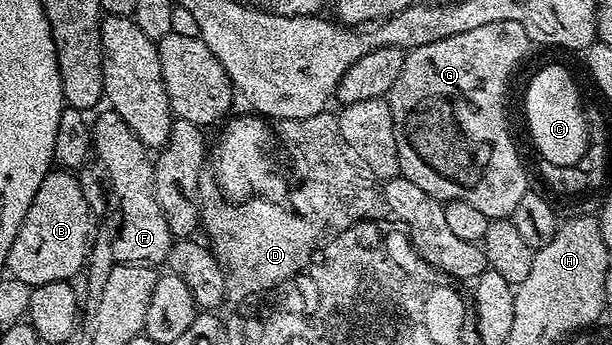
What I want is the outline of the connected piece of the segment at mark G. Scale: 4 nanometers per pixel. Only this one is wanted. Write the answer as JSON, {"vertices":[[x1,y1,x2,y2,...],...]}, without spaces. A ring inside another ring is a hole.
{"vertices":[[492,21,492,25,480,25,480,29,468,29,468,33,456,33,456,37,444,37,440,41,411,47,406,51,404,69,400,71,400,77,396,77,396,85,392,85,388,96,392,121,396,129,396,149,400,157,398,170,401,178,413,181,434,199,468,201,468,205,480,209,480,213,484,213,484,217,489,219,509,219,513,216,516,205,520,205,520,197,524,197,524,193,528,190,528,183,526,183,526,167,518,156,518,147,510,136,510,123,506,120,506,90,510,87,510,78,513,77,518,62,525,57,529,47,532,47,532,40,526,34,524,25,516,21]]}

